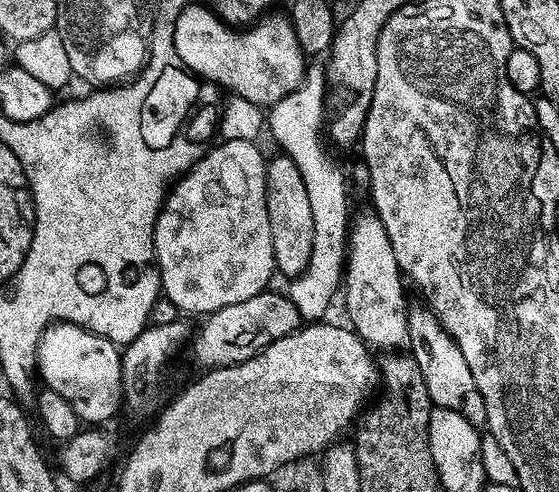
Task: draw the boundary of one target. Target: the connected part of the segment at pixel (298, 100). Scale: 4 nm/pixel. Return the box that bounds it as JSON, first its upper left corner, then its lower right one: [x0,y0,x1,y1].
[268,74,352,321]

